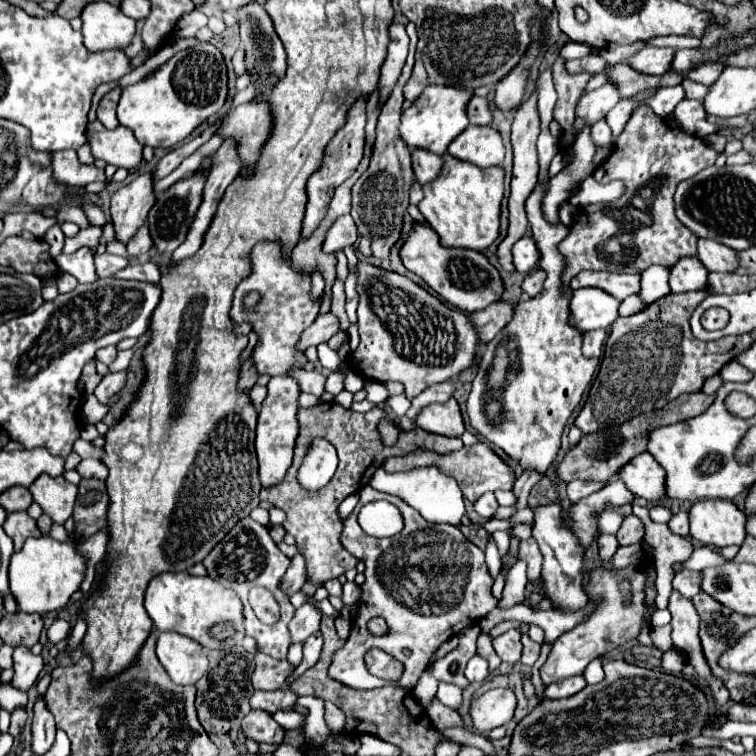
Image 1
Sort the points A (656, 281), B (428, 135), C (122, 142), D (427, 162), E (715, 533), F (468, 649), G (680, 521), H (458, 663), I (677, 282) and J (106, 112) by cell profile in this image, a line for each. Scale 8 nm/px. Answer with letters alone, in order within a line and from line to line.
A
B
C
D
E
F H
G
I
J

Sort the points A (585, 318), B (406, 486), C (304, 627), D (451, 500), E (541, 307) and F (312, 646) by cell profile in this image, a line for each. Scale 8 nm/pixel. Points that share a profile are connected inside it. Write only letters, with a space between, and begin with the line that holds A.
A
B D
C
E
F

